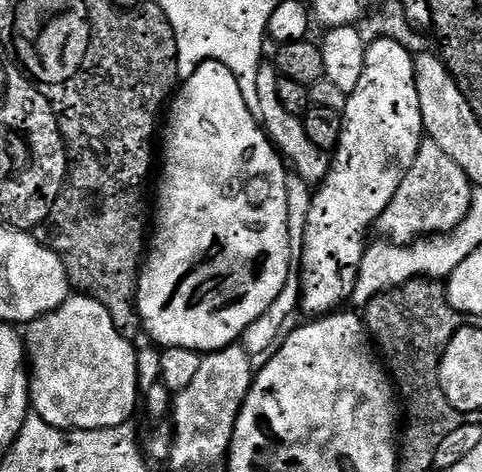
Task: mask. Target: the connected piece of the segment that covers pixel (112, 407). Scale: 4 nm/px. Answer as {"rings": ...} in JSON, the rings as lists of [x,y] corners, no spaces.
{"rings":[[[71,296],[59,309],[24,327],[25,349],[31,359],[29,401],[32,413],[60,430],[111,430],[126,425],[139,402],[139,358],[123,336],[104,301],[92,296]]]}

